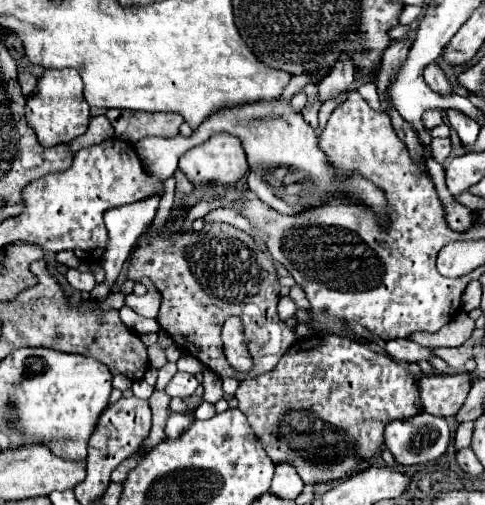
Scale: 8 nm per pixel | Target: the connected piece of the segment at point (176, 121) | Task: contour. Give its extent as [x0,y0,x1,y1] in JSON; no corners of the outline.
[106,110,182,144]

